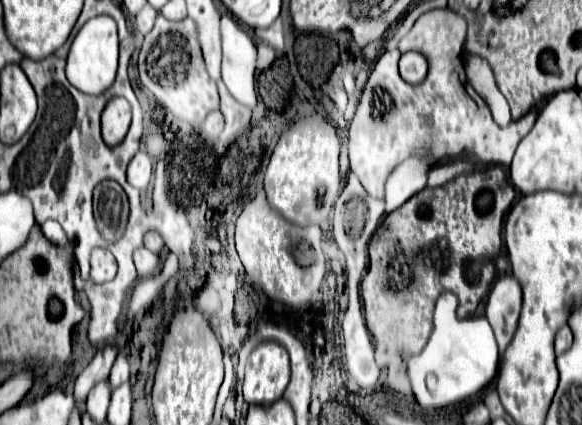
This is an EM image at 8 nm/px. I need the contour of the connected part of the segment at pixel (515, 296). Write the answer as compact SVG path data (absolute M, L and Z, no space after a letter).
M503 274L491 288L485 316L495 330L499 352L503 354L513 338L521 312L521 286L513 274Z

